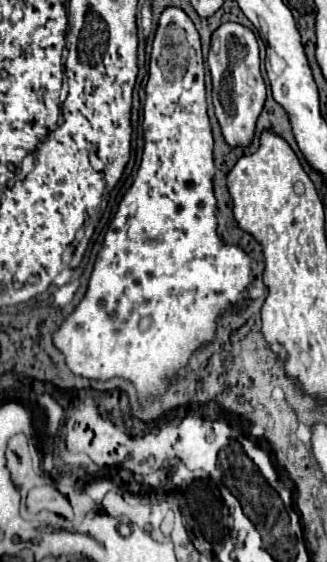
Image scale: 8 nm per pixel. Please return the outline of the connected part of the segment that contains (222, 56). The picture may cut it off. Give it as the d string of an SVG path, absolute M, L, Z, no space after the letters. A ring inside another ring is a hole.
M236 22L222 24L212 34L212 46L208 54L208 66L212 74L212 102L216 110L216 118L220 122L222 134L228 146L250 146L256 132L256 120L266 102L266 86L260 74L260 56L258 42L250 28L240 26Z

